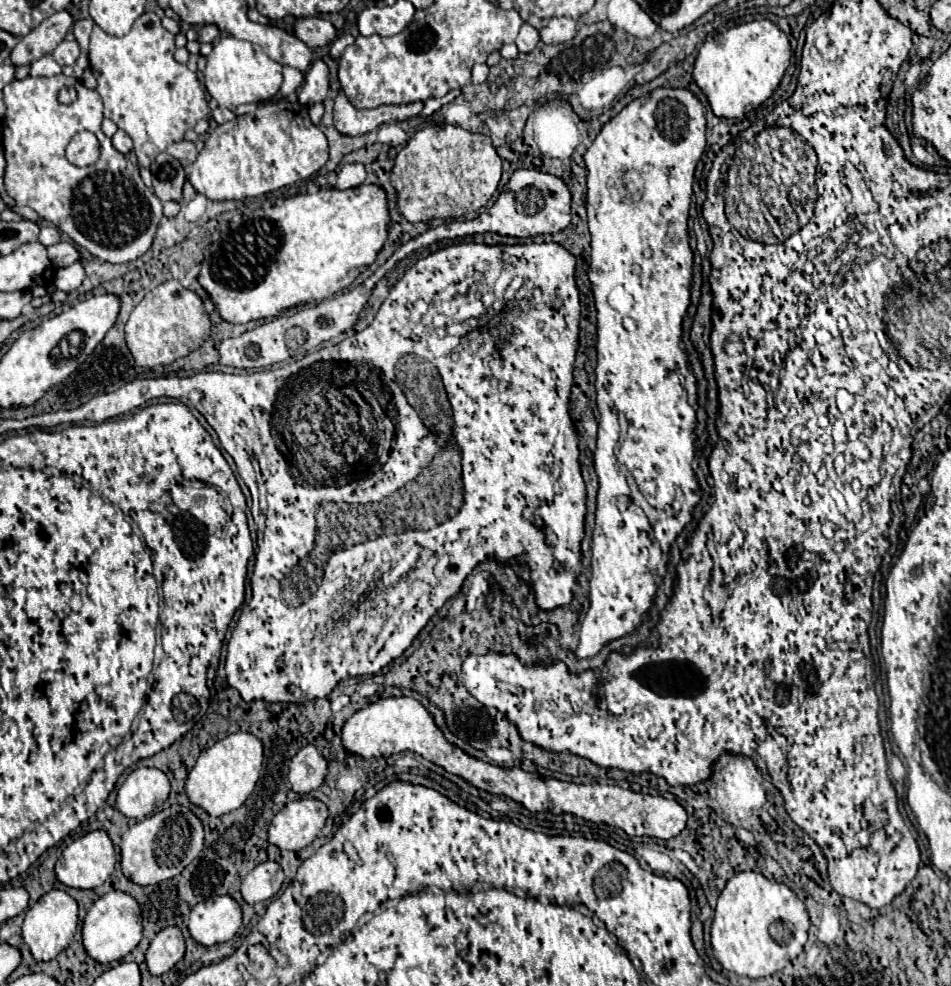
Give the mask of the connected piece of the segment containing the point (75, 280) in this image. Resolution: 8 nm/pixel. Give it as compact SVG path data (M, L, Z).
M76 261L76 263L72 263L72 265L64 267L64 269L58 269L54 283L56 283L56 287L60 291L70 293L70 291L78 289L82 285L82 281L84 281L84 267L82 267L82 263Z

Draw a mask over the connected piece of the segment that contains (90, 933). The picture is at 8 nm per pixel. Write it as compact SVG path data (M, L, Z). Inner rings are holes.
M110 891L102 895L84 917L82 939L88 955L98 963L114 963L126 957L142 939L142 909L138 901L124 891Z

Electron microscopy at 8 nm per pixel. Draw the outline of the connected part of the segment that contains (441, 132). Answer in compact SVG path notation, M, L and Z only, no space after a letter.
M432 125L414 133L398 153L392 183L398 191L398 207L410 223L432 219L456 219L484 207L494 195L502 175L502 161L490 137L470 133L458 125Z

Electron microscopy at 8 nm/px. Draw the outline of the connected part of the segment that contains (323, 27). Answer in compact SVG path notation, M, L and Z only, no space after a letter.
M300 17L294 21L294 35L310 49L316 49L330 45L337 37L337 30L322 17Z

